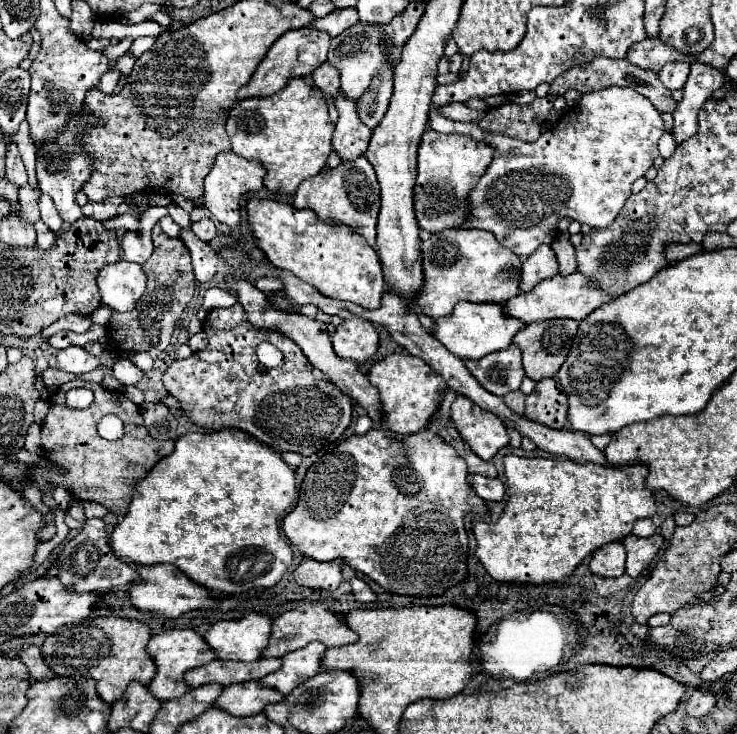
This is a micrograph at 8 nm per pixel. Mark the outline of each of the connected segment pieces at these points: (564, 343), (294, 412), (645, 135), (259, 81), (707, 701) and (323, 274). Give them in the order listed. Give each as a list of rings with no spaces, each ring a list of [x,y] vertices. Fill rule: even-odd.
[[[559,318],[559,320],[547,320],[547,322],[535,322],[525,326],[521,332],[515,334],[513,342],[521,348],[523,352],[523,368],[525,374],[531,380],[543,380],[543,378],[553,378],[557,374],[557,370],[561,368],[561,364],[565,362],[565,356],[571,348],[571,340],[577,332],[579,322],[569,320],[569,318]]]
[[[235,304],[231,308],[211,310],[207,320],[203,322],[203,332],[209,336],[207,348],[191,354],[185,360],[175,360],[163,376],[163,384],[167,392],[179,400],[183,414],[193,424],[211,432],[225,428],[239,428],[251,434],[253,438],[257,438],[259,442],[277,448],[279,452],[297,452],[303,456],[325,452],[327,448],[333,448],[339,442],[341,434],[349,428],[353,418],[349,396],[343,394],[339,388],[335,388],[331,382],[317,380],[311,374],[311,364],[309,360],[305,360],[305,354],[285,334],[277,330],[253,328],[241,304]],[[261,342],[271,342],[283,352],[285,364],[281,368],[273,368],[265,374],[259,374],[259,360],[255,348]]]
[[[605,88],[599,92],[583,94],[579,104],[563,114],[563,118],[535,142],[523,142],[509,136],[485,132],[475,122],[457,122],[441,114],[439,108],[429,110],[429,128],[439,134],[465,134],[475,140],[485,140],[495,146],[495,156],[479,184],[471,192],[471,220],[469,228],[493,232],[499,244],[505,244],[519,258],[527,258],[541,244],[551,244],[557,236],[557,224],[569,216],[591,228],[609,226],[621,212],[625,200],[631,196],[631,184],[641,178],[651,166],[657,152],[657,142],[665,134],[661,114],[645,96],[633,88]]]
[[[311,26],[301,28],[301,30],[291,30],[291,32],[283,34],[271,46],[271,50],[267,52],[267,56],[263,58],[263,62],[259,64],[259,68],[251,76],[251,82],[245,88],[241,88],[241,92],[237,92],[237,102],[245,100],[245,98],[267,98],[267,96],[273,96],[275,92],[285,88],[285,84],[291,78],[309,76],[315,68],[319,68],[327,60],[329,42],[331,42],[331,38],[327,36],[327,32],[315,30]]]
[[[695,690],[691,694],[691,698],[687,700],[685,712],[689,716],[693,716],[693,718],[701,718],[701,716],[705,716],[715,706],[715,700],[717,700],[715,694],[703,694],[701,690]]]
[[[249,198],[245,208],[255,244],[273,266],[295,274],[329,298],[353,302],[367,310],[381,306],[385,288],[381,264],[375,250],[361,240],[361,236],[347,226],[339,228],[321,222],[315,212],[297,210],[291,204],[277,200]]]

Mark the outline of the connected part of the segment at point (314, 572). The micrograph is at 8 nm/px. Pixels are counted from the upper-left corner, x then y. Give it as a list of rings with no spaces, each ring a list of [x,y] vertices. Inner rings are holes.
[[[303,558],[303,562],[293,572],[293,578],[299,586],[335,590],[341,584],[341,568],[343,568],[343,562],[339,558],[329,562]]]

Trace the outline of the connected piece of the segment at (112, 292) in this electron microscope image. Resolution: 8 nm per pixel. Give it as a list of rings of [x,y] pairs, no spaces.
[[[121,260],[117,264],[105,266],[99,272],[97,284],[105,306],[117,312],[129,312],[141,298],[147,286],[147,276],[141,264]]]

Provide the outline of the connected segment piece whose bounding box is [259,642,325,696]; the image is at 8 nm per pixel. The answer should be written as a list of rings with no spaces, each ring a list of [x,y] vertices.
[[[311,642],[305,648],[289,652],[281,658],[281,662],[283,662],[281,668],[277,672],[261,678],[259,682],[267,688],[269,686],[277,688],[283,696],[287,696],[289,692],[293,692],[293,688],[297,688],[307,678],[311,678],[319,672],[319,662],[323,658],[323,650],[325,650],[323,644]]]

